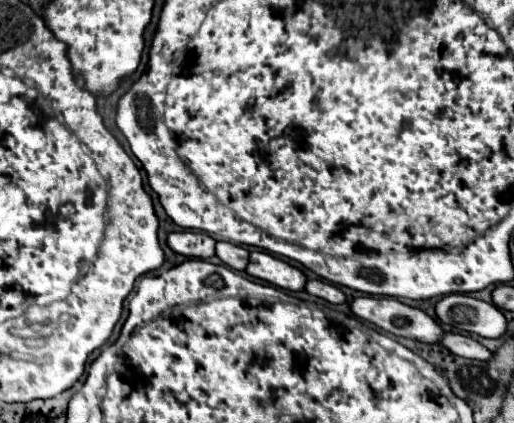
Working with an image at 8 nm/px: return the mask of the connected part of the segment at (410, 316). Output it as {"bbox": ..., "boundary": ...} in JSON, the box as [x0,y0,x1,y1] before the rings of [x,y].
{"bbox":[352,296,446,344],"boundary":[[[372,296],[356,298],[352,302],[352,312],[394,336],[414,338],[418,342],[438,344],[438,340],[442,340],[446,332],[426,312],[406,306],[394,298],[372,298]]]}

